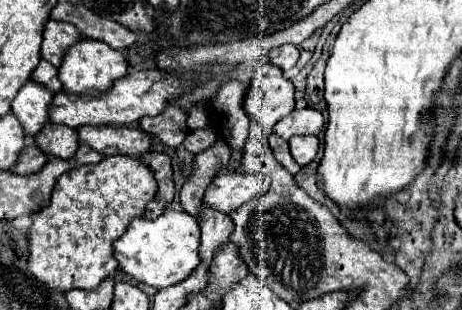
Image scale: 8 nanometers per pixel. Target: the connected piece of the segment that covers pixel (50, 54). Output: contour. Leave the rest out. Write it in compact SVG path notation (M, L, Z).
M48 20L44 28L44 40L42 40L42 58L52 62L54 66L60 66L66 50L72 48L78 40L82 40L82 34L76 30L76 26L68 22Z

